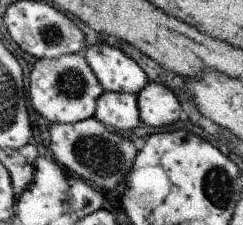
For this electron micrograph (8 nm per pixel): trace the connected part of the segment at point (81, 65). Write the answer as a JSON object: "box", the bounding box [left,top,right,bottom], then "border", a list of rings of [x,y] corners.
{"box":[29,54,104,124],"border":[[[66,54],[54,59],[42,58],[29,72],[29,98],[31,106],[49,122],[75,124],[93,117],[96,102],[104,92],[83,54]]]}

